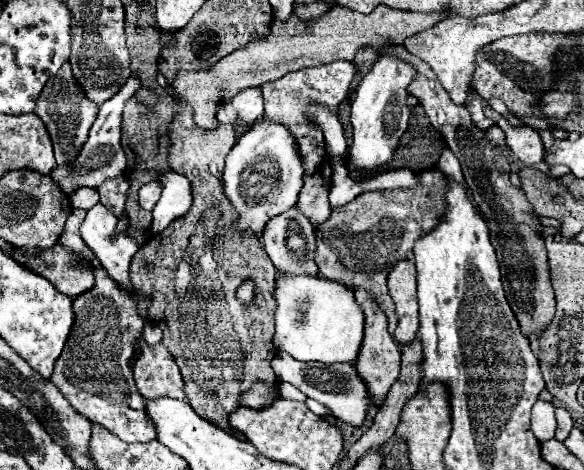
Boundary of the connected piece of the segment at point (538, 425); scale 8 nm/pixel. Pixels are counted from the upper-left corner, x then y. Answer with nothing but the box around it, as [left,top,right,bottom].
[532,400,556,442]

